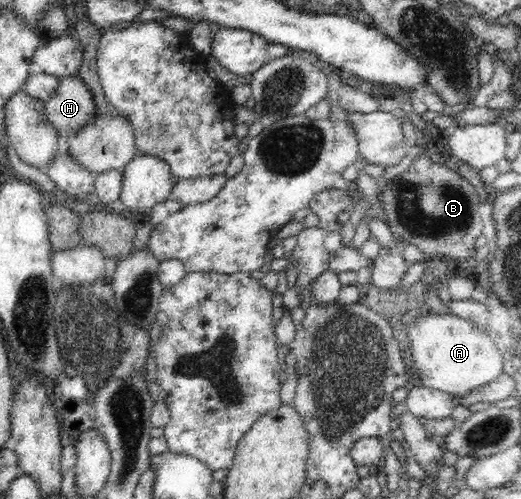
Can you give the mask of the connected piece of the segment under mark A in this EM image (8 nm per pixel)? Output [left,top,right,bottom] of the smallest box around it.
[408,313,504,396]

